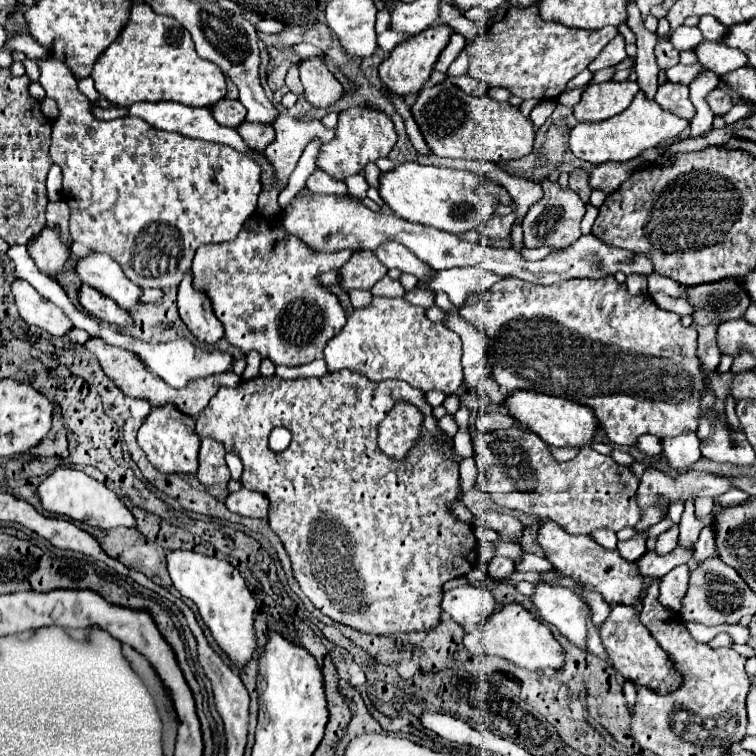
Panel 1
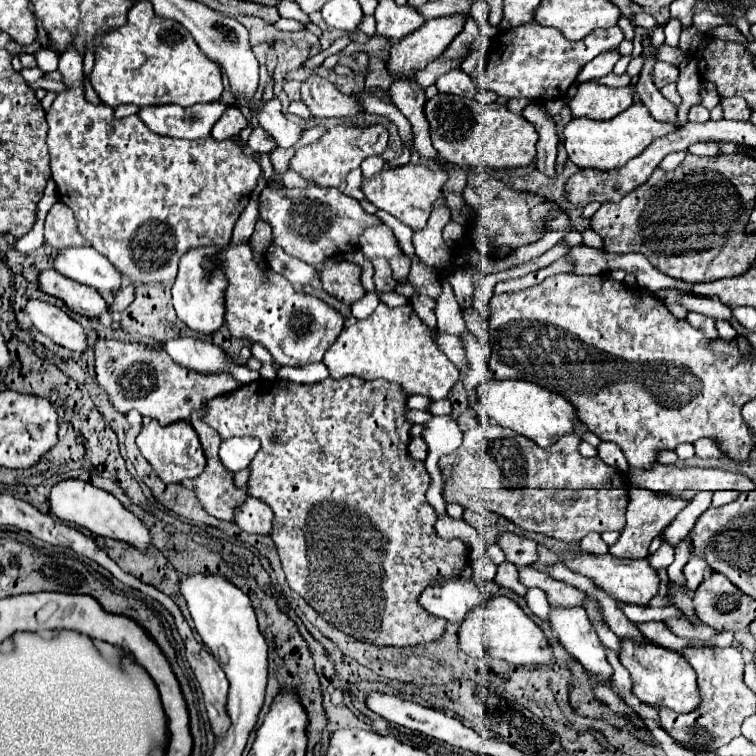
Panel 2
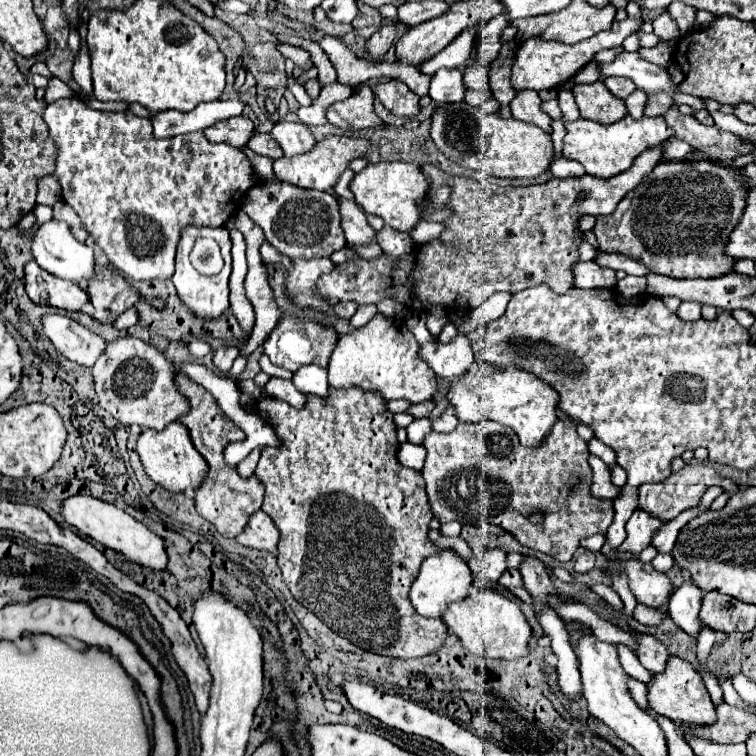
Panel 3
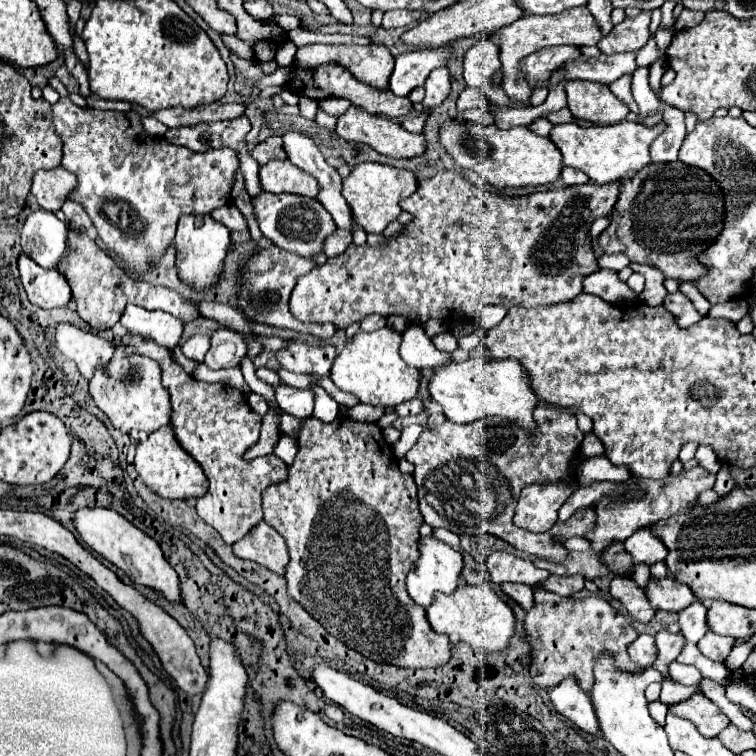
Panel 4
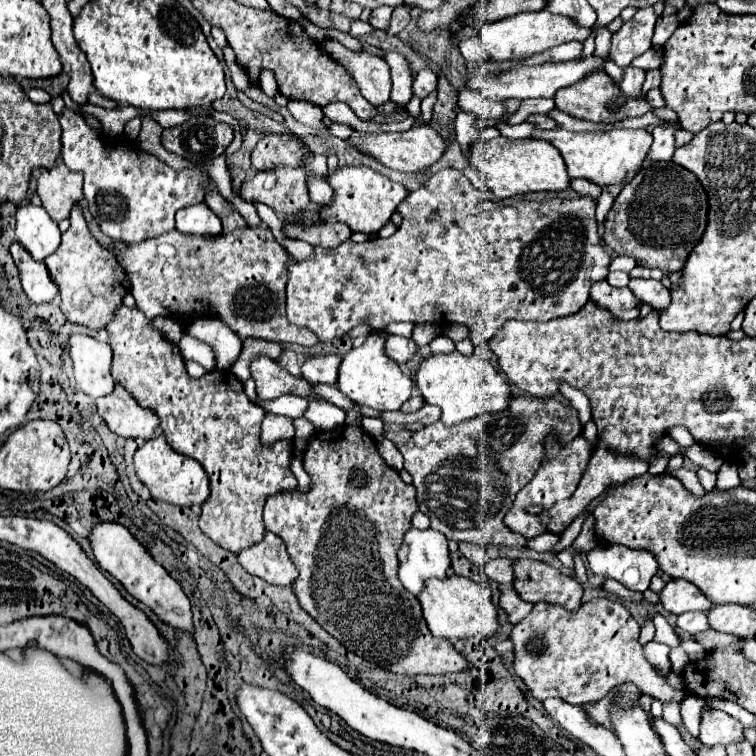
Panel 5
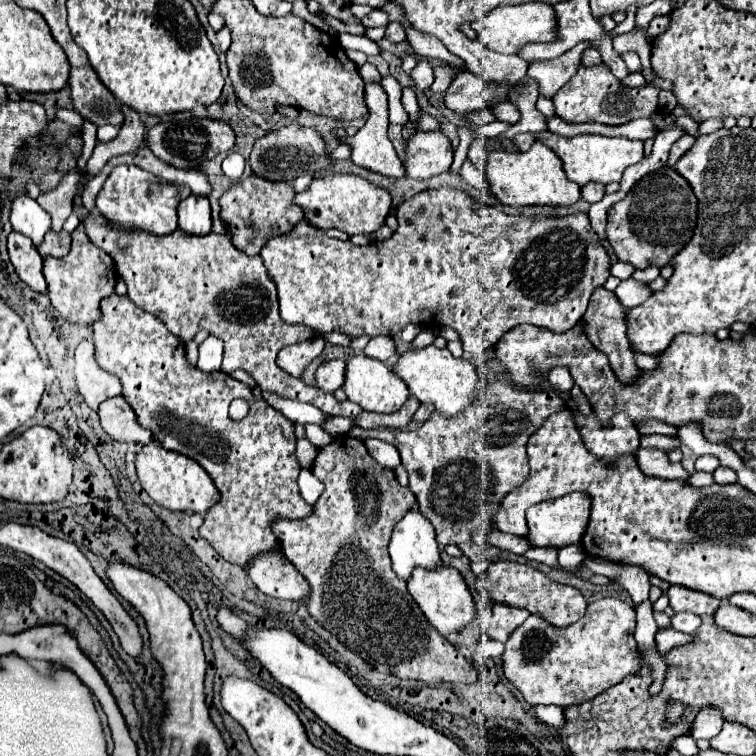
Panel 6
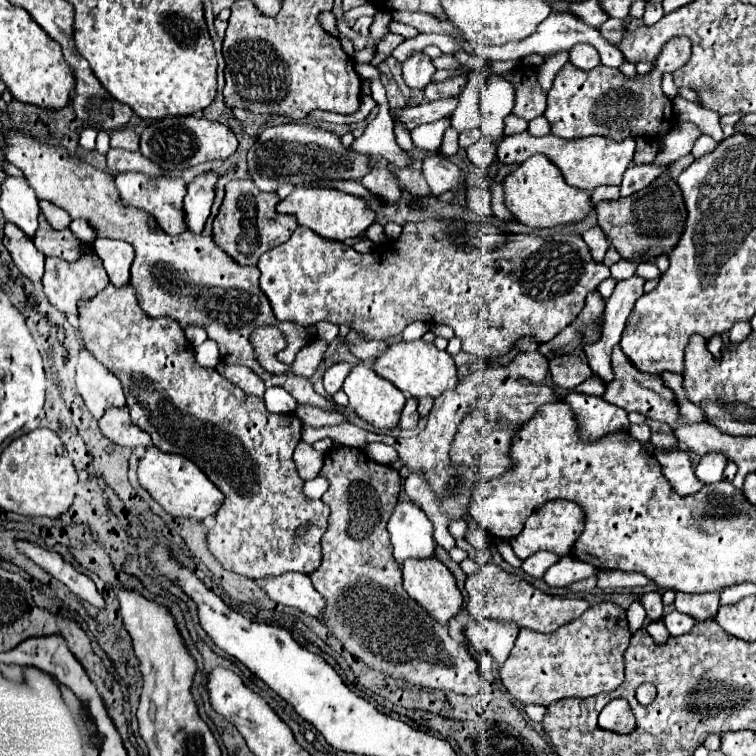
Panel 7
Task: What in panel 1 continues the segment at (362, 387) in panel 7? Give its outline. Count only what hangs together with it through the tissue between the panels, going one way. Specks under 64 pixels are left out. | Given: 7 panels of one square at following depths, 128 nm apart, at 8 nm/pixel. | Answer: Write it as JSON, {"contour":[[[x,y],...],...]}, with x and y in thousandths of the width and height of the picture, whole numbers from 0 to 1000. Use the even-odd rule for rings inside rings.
{"contour":[[[495,392],[489,405],[468,410],[452,439],[444,442],[429,460],[429,476],[434,481],[434,492],[447,492],[452,487],[460,487],[484,497],[492,505],[521,500],[521,503],[534,503],[558,519],[579,516],[587,521],[601,521],[611,511],[608,471],[611,471],[611,455],[598,437],[593,437],[587,429],[569,426],[561,415],[561,407],[545,405],[534,394],[511,394],[511,392]]]}

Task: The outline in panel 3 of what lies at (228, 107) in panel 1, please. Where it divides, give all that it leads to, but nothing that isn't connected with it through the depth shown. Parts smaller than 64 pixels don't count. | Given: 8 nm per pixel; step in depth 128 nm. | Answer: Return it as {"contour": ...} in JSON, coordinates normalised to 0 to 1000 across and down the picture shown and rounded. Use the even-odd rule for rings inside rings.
{"contour":[[[317,151],[312,156],[302,156],[302,159],[294,159],[288,164],[275,167],[270,172],[270,180],[278,188],[296,188],[296,190],[304,190],[304,193],[320,198],[328,190],[333,172],[336,172],[333,159],[323,151]]]}

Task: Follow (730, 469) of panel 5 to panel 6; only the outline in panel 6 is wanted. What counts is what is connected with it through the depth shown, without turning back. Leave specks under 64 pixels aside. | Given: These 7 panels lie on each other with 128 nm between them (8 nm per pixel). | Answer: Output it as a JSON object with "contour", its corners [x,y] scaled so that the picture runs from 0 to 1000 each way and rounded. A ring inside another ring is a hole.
{"contour":[[[952,616],[952,619],[944,624],[944,638],[947,638],[947,640],[971,640],[971,638],[974,638],[974,624],[971,624],[968,619]]]}

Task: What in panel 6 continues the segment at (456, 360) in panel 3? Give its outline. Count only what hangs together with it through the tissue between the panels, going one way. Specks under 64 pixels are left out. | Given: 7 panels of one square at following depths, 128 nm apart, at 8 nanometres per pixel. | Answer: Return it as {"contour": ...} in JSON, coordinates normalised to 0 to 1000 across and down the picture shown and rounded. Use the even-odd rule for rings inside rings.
{"contour":[[[497,444],[497,447],[489,447],[489,452],[481,460],[481,468],[489,471],[489,474],[495,474],[495,476],[516,481],[519,474],[524,474],[524,460],[521,460],[519,447]]]}

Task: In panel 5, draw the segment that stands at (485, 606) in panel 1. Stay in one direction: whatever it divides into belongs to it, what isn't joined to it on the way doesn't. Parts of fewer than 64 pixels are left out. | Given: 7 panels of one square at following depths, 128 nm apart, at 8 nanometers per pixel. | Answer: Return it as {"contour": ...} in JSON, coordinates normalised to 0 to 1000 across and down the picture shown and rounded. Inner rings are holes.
{"contour":[[[542,698],[534,706],[532,722],[526,728],[526,765],[534,772],[534,778],[545,786],[553,786],[556,778],[561,778],[563,765],[590,765],[590,754],[595,751],[595,730],[593,730],[593,714],[582,704],[566,698],[566,701],[550,701]]]}

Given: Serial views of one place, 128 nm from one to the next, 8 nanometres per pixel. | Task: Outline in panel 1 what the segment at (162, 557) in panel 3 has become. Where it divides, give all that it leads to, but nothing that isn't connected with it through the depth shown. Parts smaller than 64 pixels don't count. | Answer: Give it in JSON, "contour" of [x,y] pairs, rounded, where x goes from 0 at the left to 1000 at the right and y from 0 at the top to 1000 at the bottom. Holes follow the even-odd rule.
{"contour":[[[95,619],[71,622],[71,627],[66,627],[50,643],[50,656],[53,656],[58,675],[63,675],[69,680],[90,683],[101,690],[116,690],[119,696],[127,696],[132,701],[146,701],[153,696],[167,696],[167,698],[180,696],[180,688],[172,680],[172,675],[167,672],[167,667],[146,646],[140,646],[138,640],[127,638],[124,632],[114,630],[106,622],[95,622]]]}

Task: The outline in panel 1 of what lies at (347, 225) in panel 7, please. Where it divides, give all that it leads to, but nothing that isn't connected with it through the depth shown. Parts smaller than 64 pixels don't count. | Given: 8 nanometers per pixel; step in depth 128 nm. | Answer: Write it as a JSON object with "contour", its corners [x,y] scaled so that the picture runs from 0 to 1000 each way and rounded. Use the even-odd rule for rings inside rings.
{"contour":[[[537,214],[521,225],[503,230],[503,262],[516,278],[540,294],[571,299],[595,310],[608,310],[624,302],[635,302],[640,291],[653,286],[656,259],[632,259],[630,246],[635,235],[622,225],[601,225],[582,220],[558,220]]]}

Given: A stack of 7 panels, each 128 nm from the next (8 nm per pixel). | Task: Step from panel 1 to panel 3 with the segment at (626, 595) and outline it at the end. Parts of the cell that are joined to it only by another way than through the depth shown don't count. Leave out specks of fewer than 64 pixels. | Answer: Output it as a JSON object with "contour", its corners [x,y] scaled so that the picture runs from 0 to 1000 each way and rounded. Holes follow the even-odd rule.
{"contour":[[[844,738],[831,741],[831,746],[804,746],[802,759],[823,757],[823,754],[833,765],[833,780],[839,783],[841,794],[860,804],[878,802],[894,780],[894,775],[886,770],[881,759],[868,757],[862,746],[852,746]]]}

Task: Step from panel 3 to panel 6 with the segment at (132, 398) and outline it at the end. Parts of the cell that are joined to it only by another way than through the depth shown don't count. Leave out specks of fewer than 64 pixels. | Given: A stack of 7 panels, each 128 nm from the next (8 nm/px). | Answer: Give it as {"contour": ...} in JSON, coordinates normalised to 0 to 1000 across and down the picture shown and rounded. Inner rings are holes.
{"contour":[[[161,524],[138,529],[132,534],[130,550],[132,550],[132,563],[138,566],[138,571],[156,585],[196,587],[201,582],[201,571],[180,561],[180,548],[175,545],[175,540]]]}

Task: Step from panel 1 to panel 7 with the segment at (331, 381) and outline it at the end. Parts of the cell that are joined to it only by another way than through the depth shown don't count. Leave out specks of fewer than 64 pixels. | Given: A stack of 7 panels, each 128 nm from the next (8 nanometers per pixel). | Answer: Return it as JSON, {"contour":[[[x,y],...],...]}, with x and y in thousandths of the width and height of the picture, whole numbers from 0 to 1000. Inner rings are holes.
{"contour":[[[450,593],[434,598],[423,630],[434,632],[437,646],[426,656],[437,669],[434,701],[426,709],[426,749],[413,757],[410,767],[415,778],[431,791],[434,820],[426,820],[431,831],[455,852],[460,862],[481,873],[489,884],[503,886],[519,897],[534,899],[548,907],[569,913],[595,913],[614,921],[630,921],[638,913],[638,892],[627,868],[593,839],[593,831],[579,825],[566,810],[548,796],[532,778],[532,757],[519,735],[519,720],[513,714],[511,693],[529,653],[529,630],[521,619],[495,614],[474,593]]]}

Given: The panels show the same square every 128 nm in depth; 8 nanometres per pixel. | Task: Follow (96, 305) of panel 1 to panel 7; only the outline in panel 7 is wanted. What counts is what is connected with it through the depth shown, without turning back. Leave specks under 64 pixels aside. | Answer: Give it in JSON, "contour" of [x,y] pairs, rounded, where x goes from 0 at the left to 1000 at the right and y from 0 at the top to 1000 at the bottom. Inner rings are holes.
{"contour":[[[8,294],[5,299],[5,325],[11,328],[19,349],[24,357],[40,368],[40,370],[53,370],[58,360],[58,336],[45,325],[42,315],[37,315],[21,296]]]}

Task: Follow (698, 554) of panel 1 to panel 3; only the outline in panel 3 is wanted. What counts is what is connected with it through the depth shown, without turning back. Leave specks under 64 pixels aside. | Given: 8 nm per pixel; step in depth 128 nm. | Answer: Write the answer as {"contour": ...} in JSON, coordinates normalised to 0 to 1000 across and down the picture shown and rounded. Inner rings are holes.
{"contour":[[[905,770],[905,775],[899,775],[884,796],[884,810],[886,810],[889,820],[910,841],[915,841],[915,847],[923,847],[923,839],[929,833],[929,825],[923,817],[929,791],[931,791],[931,783],[926,778],[915,775],[913,770]]]}

